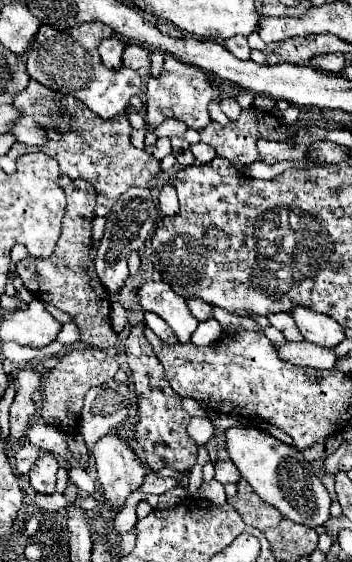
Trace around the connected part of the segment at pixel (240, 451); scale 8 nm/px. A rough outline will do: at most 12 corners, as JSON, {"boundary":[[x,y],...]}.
{"boundary":[[229,428],[231,462],[263,502],[311,528],[329,492],[299,450]]}

